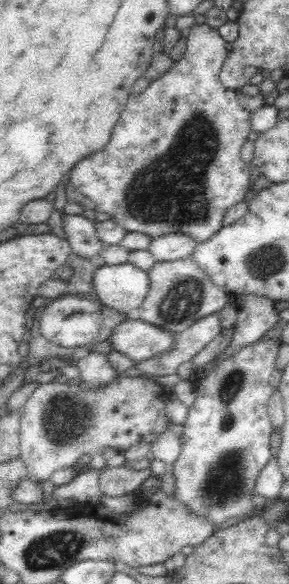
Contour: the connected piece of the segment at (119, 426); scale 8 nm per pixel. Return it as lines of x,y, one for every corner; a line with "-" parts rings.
116,378
97,390
55,380
40,384
20,409
20,455
34,484
42,486
54,471
79,465
82,455
101,454
107,447
126,452
141,442
154,445
172,424
165,412
169,390
148,378

